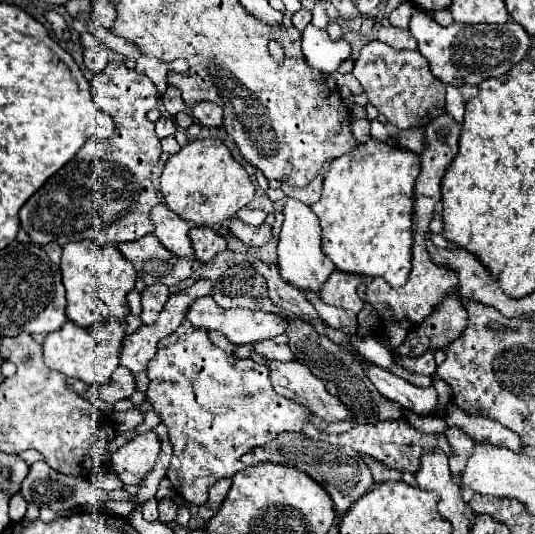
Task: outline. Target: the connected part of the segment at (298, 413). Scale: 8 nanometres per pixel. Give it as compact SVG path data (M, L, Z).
M187 319L169 337L161 339L159 351L153 363L147 367L147 377L149 389L145 393L145 401L151 403L153 411L167 427L169 441L173 445L167 477L177 495L193 505L203 505L207 501L207 491L217 479L231 477L243 469L243 465L237 465L241 455L249 453L257 445L271 443L281 433L299 433L303 429L303 421L309 415L309 411L293 399L285 399L275 393L267 365L227 355L223 349L209 341L207 331L197 331Z

